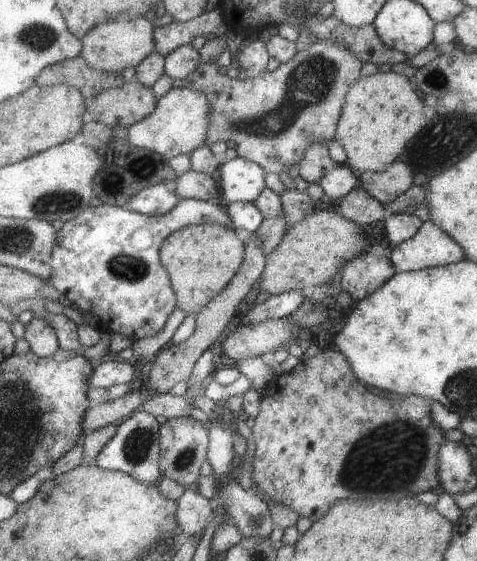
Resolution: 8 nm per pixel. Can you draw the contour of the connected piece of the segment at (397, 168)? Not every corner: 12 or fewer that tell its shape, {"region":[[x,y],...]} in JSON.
{"region":[[398,160],[384,172],[359,173],[360,185],[387,205],[412,188]]}

